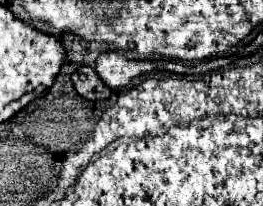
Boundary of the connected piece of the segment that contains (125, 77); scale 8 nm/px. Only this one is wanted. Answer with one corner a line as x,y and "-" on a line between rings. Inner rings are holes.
103,52
95,60
95,72
109,88
125,88
133,78
151,70
153,70
151,62
129,60
117,52

